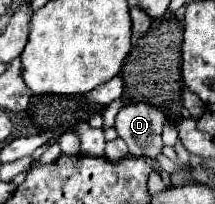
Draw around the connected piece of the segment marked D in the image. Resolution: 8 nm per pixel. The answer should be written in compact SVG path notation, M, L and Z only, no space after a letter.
M128 104L120 108L114 128L136 158L158 160L162 156L164 114L150 104Z

